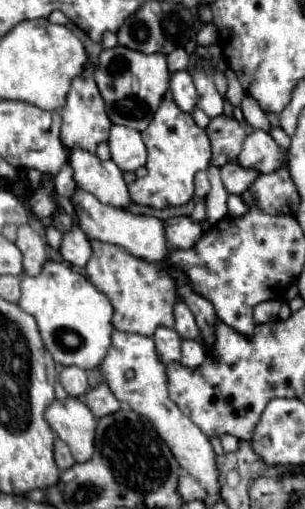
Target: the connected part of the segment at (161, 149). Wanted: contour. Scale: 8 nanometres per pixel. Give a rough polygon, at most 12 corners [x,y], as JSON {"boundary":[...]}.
{"boundary":[[163,99],[141,135],[147,175],[137,205],[167,209],[193,197],[211,143],[189,113]]}

